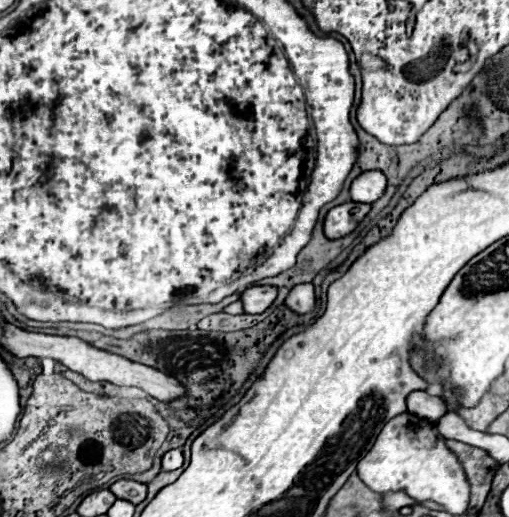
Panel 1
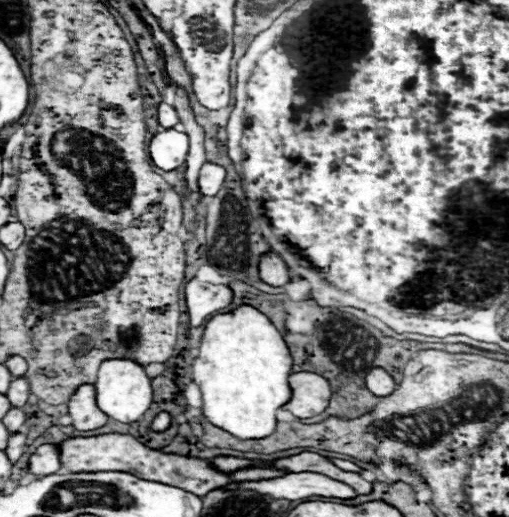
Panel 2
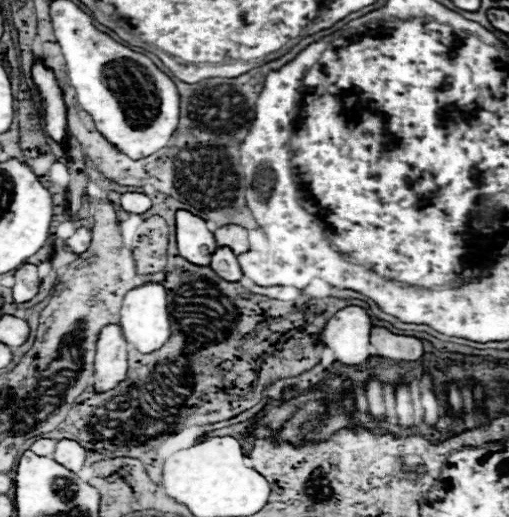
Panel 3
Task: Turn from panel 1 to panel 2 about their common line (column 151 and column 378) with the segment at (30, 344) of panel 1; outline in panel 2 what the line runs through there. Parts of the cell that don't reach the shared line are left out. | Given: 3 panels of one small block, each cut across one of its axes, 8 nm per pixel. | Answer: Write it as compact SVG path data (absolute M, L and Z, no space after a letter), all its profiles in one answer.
M372 368L366 374L366 386L376 396L388 396L396 388L396 382L384 368Z

